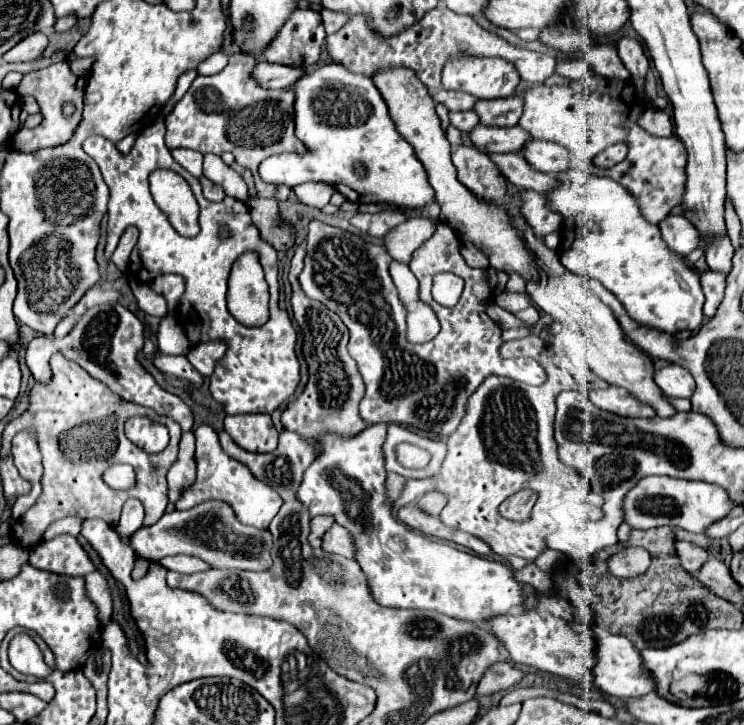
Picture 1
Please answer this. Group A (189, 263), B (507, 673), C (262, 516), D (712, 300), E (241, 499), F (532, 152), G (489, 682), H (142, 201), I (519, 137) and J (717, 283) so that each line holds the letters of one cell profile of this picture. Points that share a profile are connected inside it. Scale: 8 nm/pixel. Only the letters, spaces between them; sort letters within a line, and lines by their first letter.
A H
B G
C E
D J
F
I

